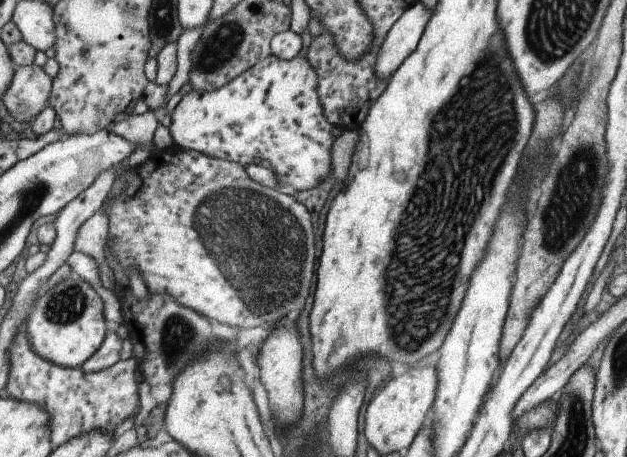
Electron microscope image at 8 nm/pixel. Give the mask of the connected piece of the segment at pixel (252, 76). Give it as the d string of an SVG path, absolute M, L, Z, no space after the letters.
M273 54L219 90L205 93L192 90L185 94L175 107L167 128L173 144L182 148L245 167L255 161L266 163L277 173L278 184L283 186L283 190L289 187L289 192L311 189L315 185L321 185L327 177L331 177L329 173L332 173L333 169L331 161L336 139L334 124L327 119L324 112L319 74L302 54L290 60L281 59Z

